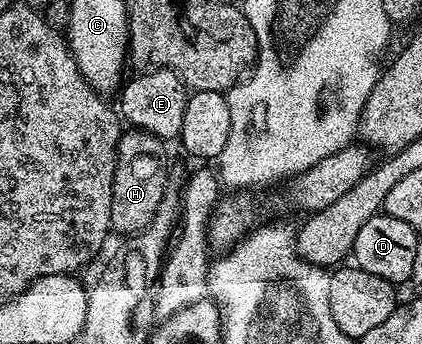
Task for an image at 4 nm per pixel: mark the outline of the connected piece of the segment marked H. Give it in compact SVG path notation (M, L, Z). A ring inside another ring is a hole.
M127 129L118 142L118 167L112 182L112 212L110 228L116 235L131 236L140 234L152 224L160 200L168 185L166 170L166 146L163 139L152 136L143 130Z

